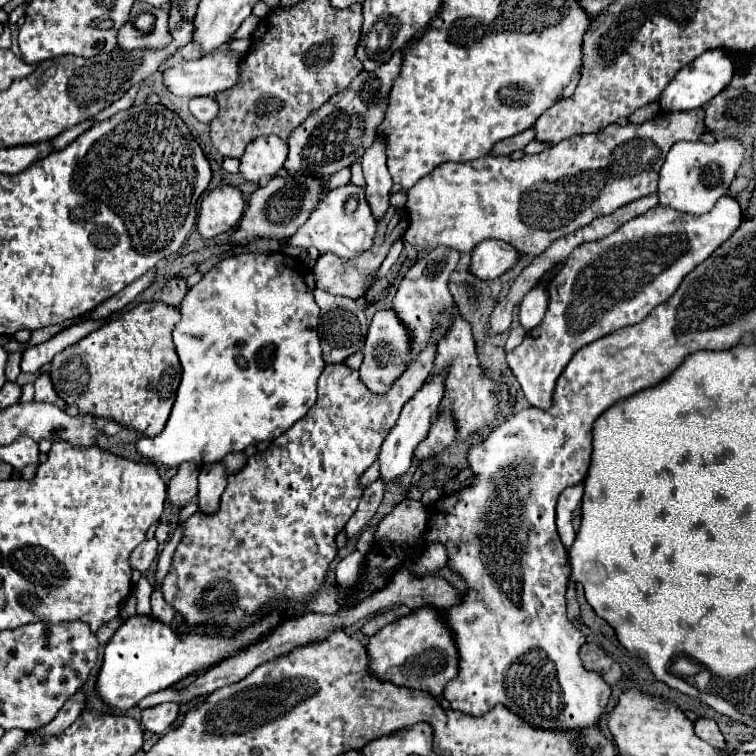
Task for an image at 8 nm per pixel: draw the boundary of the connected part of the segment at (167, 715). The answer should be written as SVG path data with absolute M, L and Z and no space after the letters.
M161 703L155 707L143 709L141 723L145 729L149 729L153 733L165 733L169 729L169 725L177 719L177 713L179 713L177 703Z

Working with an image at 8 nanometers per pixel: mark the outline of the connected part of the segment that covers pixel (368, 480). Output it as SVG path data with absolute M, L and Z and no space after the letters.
M377 461L361 475L361 479L359 479L359 485L365 489L365 487L369 487L373 481L377 481L379 479L379 465L377 465Z

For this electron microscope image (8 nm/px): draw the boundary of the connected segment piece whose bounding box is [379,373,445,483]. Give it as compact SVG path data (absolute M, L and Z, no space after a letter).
M441 373L439 377L427 379L425 385L415 393L415 397L405 403L405 407L401 411L401 417L397 419L395 427L389 431L387 439L381 445L379 463L381 463L381 481L383 483L395 483L411 467L413 451L427 437L429 427L431 427L431 419L437 415L437 405L443 397L443 381L445 381L445 373Z

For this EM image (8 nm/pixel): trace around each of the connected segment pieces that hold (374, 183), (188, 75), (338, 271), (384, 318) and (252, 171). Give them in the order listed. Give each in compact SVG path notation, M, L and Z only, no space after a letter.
M381 135L363 155L363 173L365 173L365 195L369 205L373 207L373 215L381 219L389 207L389 193L391 193L391 173L387 169L387 141Z
M227 45L217 49L213 57L201 57L195 61L187 61L181 65L175 65L165 71L165 85L169 87L171 93L183 95L183 97L199 97L199 95L217 95L223 89L229 89L239 83L241 77L241 65L245 61L243 53L231 51Z
M406 220L400 221L394 228L393 233L385 239L385 243L379 247L375 245L369 253L363 253L361 257L353 259L353 261L341 261L339 257L333 257L331 253L323 253L319 259L317 259L317 265L313 269L313 275L315 275L315 281L317 281L317 289L325 289L327 293L331 295L343 295L343 297L351 297L351 299L359 299L363 297L363 291L365 287L371 283L371 279L375 277L375 271L379 269L379 265L383 263L383 259L387 257L391 245L397 241L408 227Z
M393 309L389 311L377 311L369 333L367 333L367 341L363 347L363 365L359 369L361 381L373 391L373 393L385 393L385 389L389 389L393 385L393 381L405 371L405 357L409 353L409 341L407 341L409 333L405 333L405 327L401 325L401 321L397 321L397 315L393 313Z
M257 137L241 157L239 171L251 183L263 183L277 175L287 159L287 143L279 137Z

